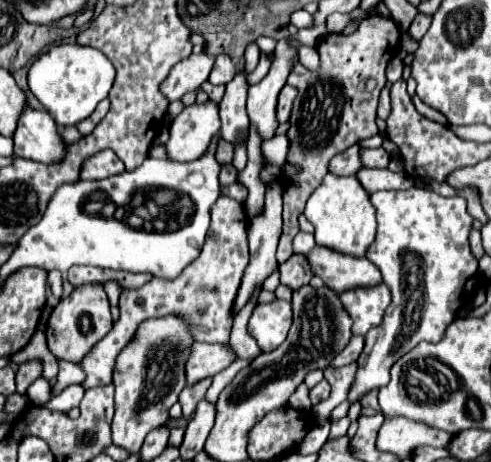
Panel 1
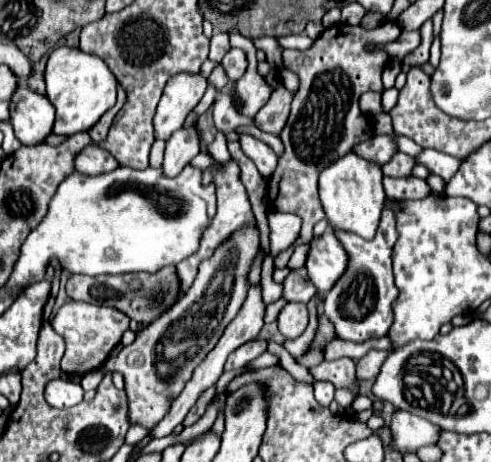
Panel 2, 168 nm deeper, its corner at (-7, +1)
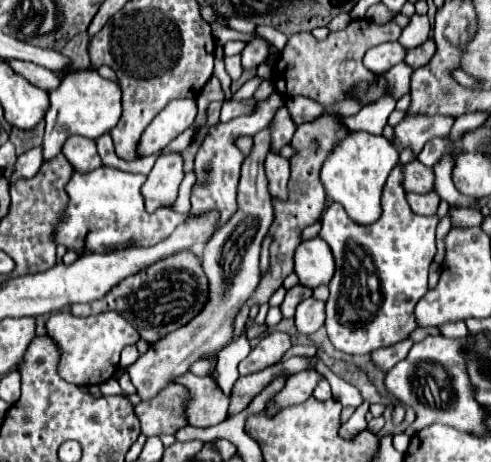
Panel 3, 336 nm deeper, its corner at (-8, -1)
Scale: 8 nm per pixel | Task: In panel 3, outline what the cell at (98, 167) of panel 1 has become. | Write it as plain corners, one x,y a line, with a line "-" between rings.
70,136
62,148
62,154
78,172
92,172
102,166
102,160
96,152
96,142
84,136

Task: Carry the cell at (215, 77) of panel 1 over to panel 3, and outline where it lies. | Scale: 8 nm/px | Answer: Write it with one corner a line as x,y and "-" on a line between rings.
250,40
246,48
242,50
242,68
250,70
256,68
260,62
264,62
268,56
268,46
264,40

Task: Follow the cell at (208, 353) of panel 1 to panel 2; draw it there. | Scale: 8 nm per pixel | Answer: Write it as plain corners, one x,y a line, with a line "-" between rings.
253,340
243,344
239,350
235,350
231,354
231,358
227,358
227,366
225,370
233,370
233,368
241,368
245,364
249,364
251,360
255,360
257,356
261,356
267,350
267,342
265,340

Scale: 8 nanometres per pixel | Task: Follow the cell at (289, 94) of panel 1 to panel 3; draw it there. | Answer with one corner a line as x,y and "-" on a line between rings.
282,104
276,110
276,116
270,120
268,128
272,128
272,152
278,152
282,146
286,146
296,130
296,124
290,118
290,112
286,104

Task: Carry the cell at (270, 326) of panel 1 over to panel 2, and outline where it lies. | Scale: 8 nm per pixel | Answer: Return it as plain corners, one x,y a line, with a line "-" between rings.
301,302
285,304
285,308
281,310
281,314
277,318
277,324
279,324
279,330
285,338
301,336
309,324
307,304
301,304

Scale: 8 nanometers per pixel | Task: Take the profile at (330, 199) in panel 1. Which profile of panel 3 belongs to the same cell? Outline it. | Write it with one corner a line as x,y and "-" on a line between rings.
352,132
340,144
334,148
330,158
324,162
320,180
324,184
326,196
332,202
342,204
346,208
346,214
356,224
372,224
380,218
382,206
380,206
380,194
386,184
388,174
398,164
398,150
392,148
392,144
384,136
372,136
368,132

